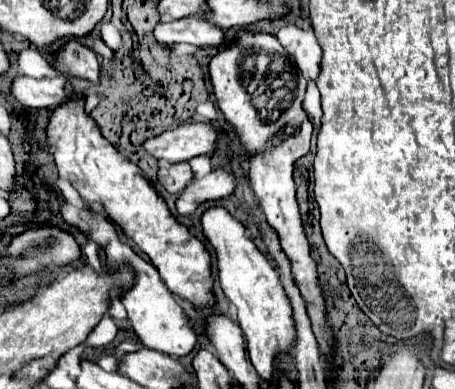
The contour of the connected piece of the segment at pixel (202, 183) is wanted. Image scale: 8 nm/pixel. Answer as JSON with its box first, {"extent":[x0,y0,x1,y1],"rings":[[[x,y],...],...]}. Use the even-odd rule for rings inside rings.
{"extent":[176,169,234,215],"rings":[[[216,169],[202,179],[194,179],[176,199],[178,215],[192,215],[204,201],[228,197],[234,191],[234,177],[228,169]]]}

